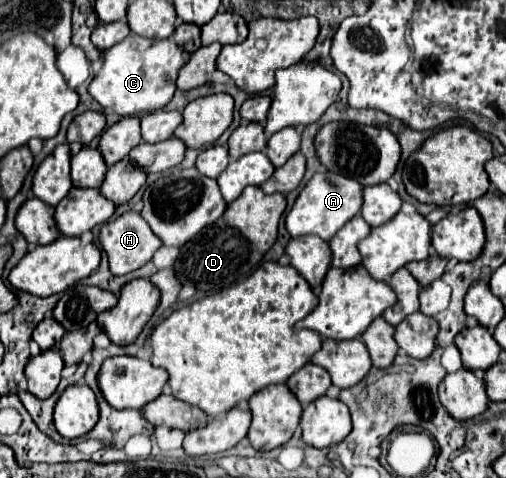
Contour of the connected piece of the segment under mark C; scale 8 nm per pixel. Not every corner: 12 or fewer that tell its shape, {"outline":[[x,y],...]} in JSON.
{"outline":[[171,38],[105,50],[89,94],[119,116],[169,104],[187,64]]}

